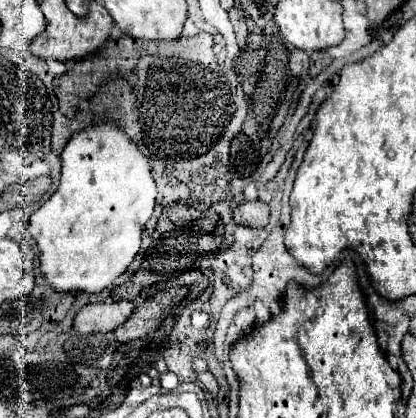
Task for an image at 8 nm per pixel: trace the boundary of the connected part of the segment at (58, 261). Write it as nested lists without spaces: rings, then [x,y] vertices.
[[[102,119],[78,133],[74,133],[62,155],[62,177],[58,191],[38,209],[30,219],[30,235],[40,249],[40,269],[56,291],[86,291],[98,293],[118,279],[140,249],[144,225],[152,217],[156,183],[152,183],[150,157],[124,133],[116,119]]]

